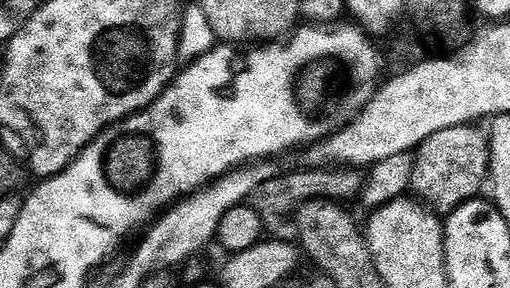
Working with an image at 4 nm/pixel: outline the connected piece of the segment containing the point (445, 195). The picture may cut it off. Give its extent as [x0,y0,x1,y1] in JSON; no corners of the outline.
[415,125,490,212]

